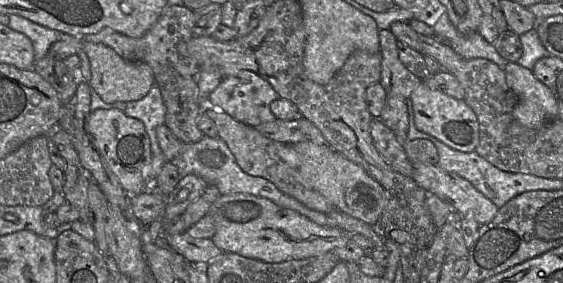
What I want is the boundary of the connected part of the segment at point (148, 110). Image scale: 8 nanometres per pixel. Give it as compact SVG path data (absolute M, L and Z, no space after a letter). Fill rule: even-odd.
M156 85L149 90L145 97L138 101L105 103L93 89L91 89L90 95L91 110L117 108L128 117L142 121L150 139L152 156L162 154L156 129L158 126L165 124L166 107L161 92Z

